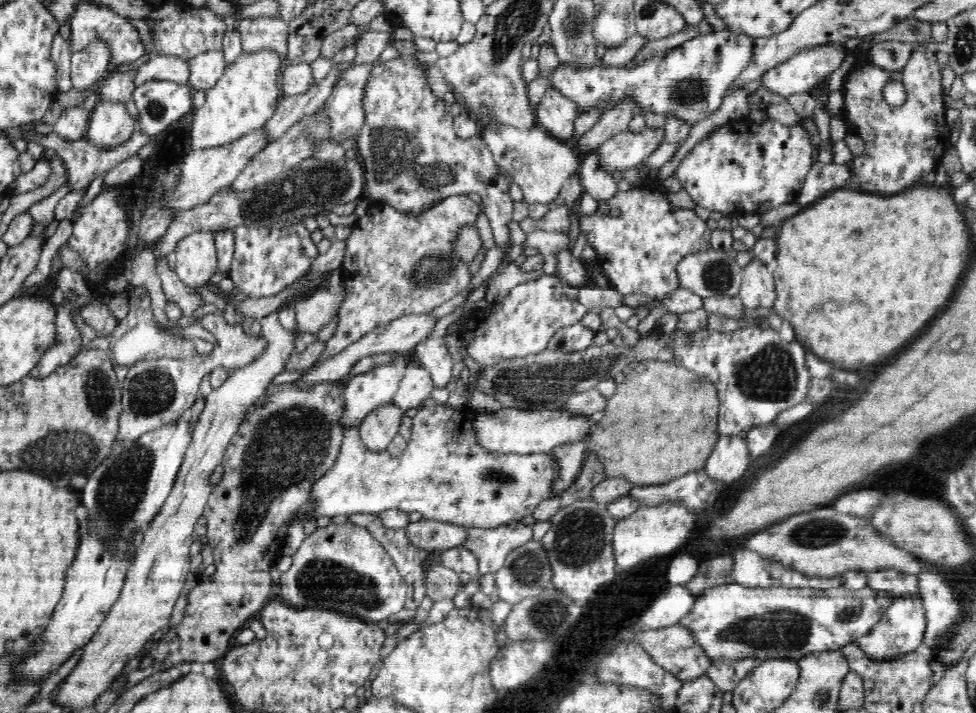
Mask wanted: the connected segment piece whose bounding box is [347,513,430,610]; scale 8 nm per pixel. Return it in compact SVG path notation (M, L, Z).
M379 513L376 514L352 514L347 519L349 522L354 523L356 526L367 528L370 534L380 542L380 544L386 548L386 553L392 558L395 566L398 567L401 577L407 584L407 595L405 600L406 610L414 610L420 606L420 602L424 600L426 596L426 568L424 566L424 560L428 558L430 554L426 551L422 551L415 544L412 544L407 539L405 528L390 528L386 526L382 520L380 520Z

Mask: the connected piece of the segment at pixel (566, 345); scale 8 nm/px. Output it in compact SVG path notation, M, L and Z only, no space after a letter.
M579 322L574 323L556 331L550 339L547 348L560 353L573 353L585 350L592 346L592 339L595 334L597 332L582 326Z

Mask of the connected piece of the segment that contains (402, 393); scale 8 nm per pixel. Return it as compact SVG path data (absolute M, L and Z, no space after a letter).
M410 365L392 401L402 411L418 408L427 398L431 398L434 389L430 373L422 366Z

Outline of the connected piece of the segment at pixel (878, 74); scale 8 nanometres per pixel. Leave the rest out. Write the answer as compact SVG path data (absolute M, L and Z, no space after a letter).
M934 40L914 45L902 69L902 84L906 100L900 106L886 103L882 96L886 84L892 81L891 73L859 56L843 83L844 106L841 118L850 134L864 141L864 151L853 157L851 174L860 191L878 194L898 194L921 184L924 174L936 170L948 149L951 148L950 126L946 123L944 86L936 59L938 46Z

